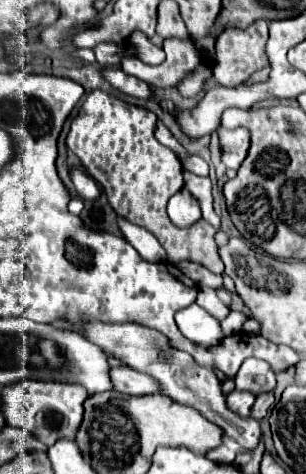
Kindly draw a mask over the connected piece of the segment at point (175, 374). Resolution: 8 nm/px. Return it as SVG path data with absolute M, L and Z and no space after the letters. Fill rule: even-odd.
M89 323L81 329L77 329L81 335L97 343L105 353L111 353L113 357L125 361L131 369L145 371L147 375L153 375L161 387L165 387L165 395L175 399L181 405L189 405L215 425L219 425L229 437L233 437L243 449L255 449L261 439L259 423L251 417L239 417L237 413L229 411L225 405L225 395L221 393L221 381L215 377L213 369L199 367L193 363L193 357L183 351L173 351L167 343L167 339L153 329L141 327L137 323L123 323L123 325L105 325L105 323Z

